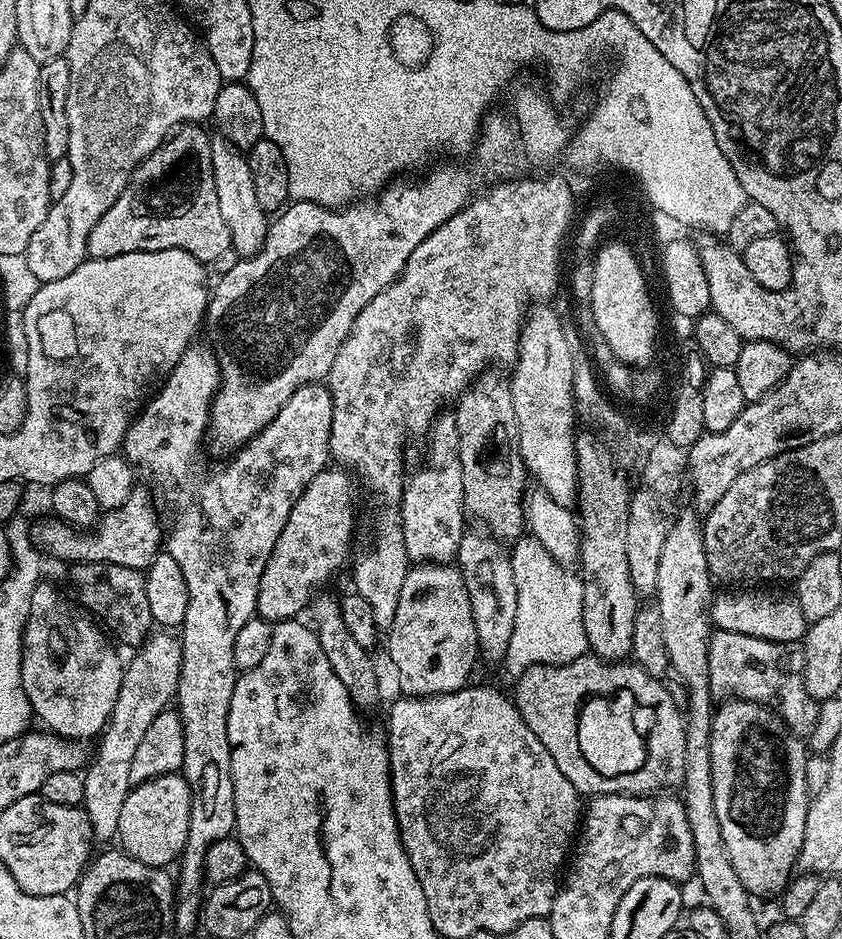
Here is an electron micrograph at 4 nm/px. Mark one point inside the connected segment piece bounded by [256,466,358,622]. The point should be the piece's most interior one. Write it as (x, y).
(317, 539)

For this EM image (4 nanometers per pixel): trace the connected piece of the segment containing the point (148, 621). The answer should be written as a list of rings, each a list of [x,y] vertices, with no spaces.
[[[83,562],[73,563],[71,568],[72,584],[76,587],[77,594],[80,595],[81,601],[79,600],[79,603],[121,645],[124,643],[132,644],[131,646],[139,646],[148,639],[154,625],[150,614],[150,605],[146,599],[144,572],[141,569],[131,568],[130,566],[86,564]]]

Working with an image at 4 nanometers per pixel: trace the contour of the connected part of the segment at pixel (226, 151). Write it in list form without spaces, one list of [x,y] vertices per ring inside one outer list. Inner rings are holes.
[[[212,136],[210,146],[210,166],[214,166],[214,190],[218,190],[218,207],[222,219],[230,226],[231,251],[240,258],[258,254],[266,242],[269,213],[258,206],[258,198],[254,194],[254,177],[250,175],[248,157],[239,148],[235,148],[225,136]]]

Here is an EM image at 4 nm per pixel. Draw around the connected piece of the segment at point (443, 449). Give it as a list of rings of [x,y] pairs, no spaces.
[[[444,410],[432,421],[427,433],[428,457],[424,465],[416,473],[407,477],[404,485],[404,497],[400,500],[400,521],[402,522],[402,538],[406,546],[406,554],[412,562],[431,562],[447,564],[455,561],[456,551],[466,531],[466,513],[463,504],[462,465],[459,461],[459,436],[455,426],[455,411]]]

